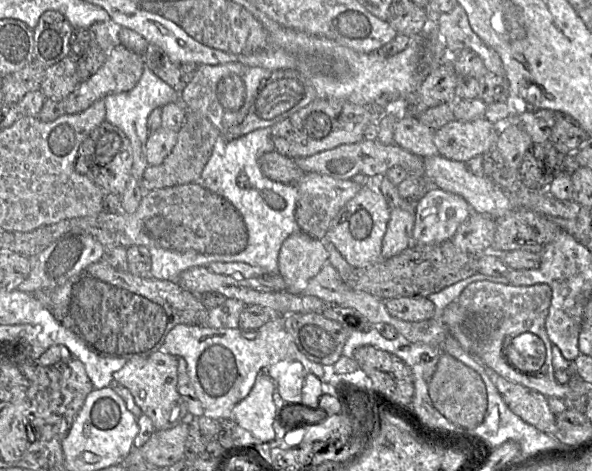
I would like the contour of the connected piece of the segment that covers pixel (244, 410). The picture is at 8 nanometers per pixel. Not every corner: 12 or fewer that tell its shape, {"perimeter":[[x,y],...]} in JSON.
{"perimeter":[[259,374],[231,419],[259,443],[275,440],[274,381]]}

